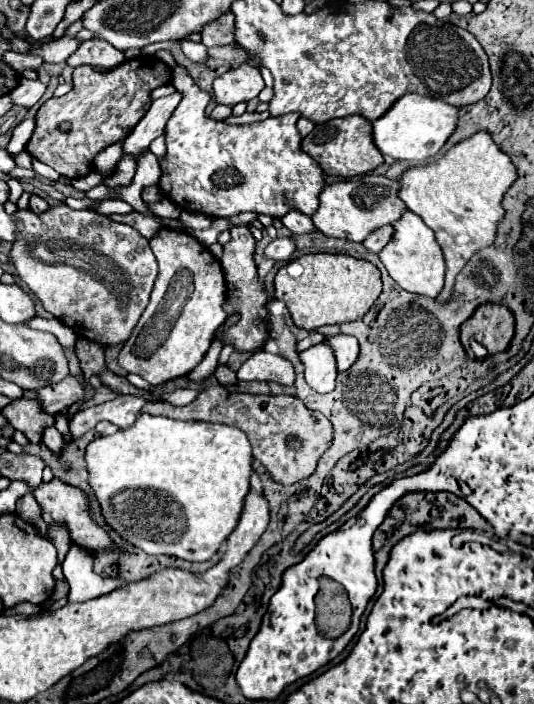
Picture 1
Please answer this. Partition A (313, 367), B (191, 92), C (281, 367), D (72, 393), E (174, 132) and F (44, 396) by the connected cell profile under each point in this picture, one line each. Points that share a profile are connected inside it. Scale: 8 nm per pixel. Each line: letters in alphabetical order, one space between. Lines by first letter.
A
B E
C
D F

